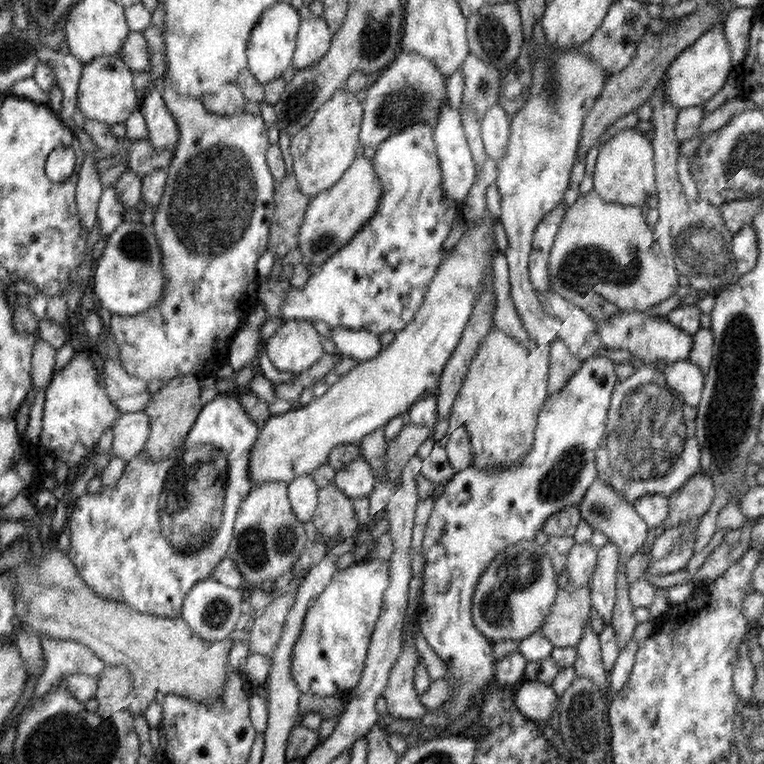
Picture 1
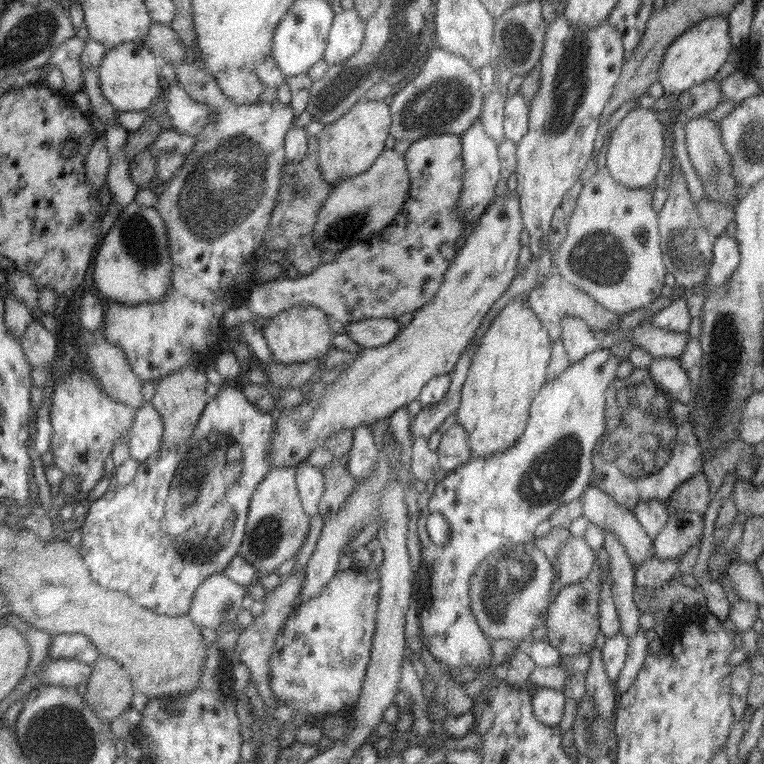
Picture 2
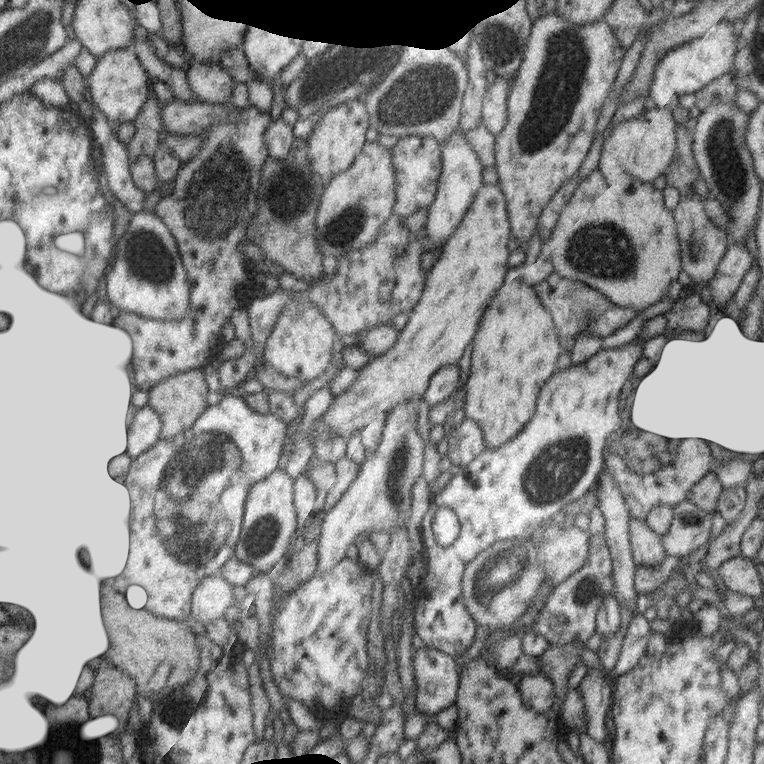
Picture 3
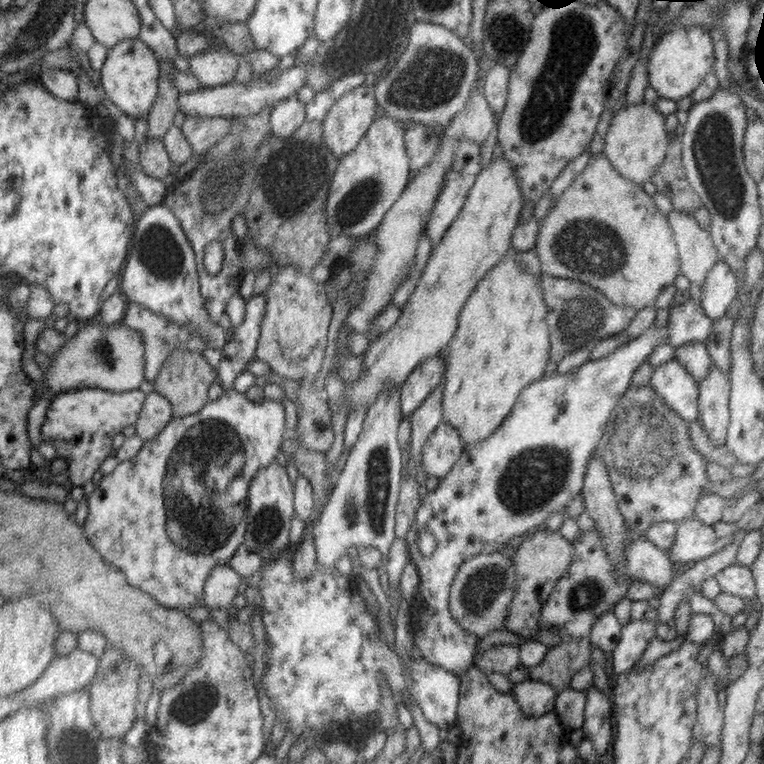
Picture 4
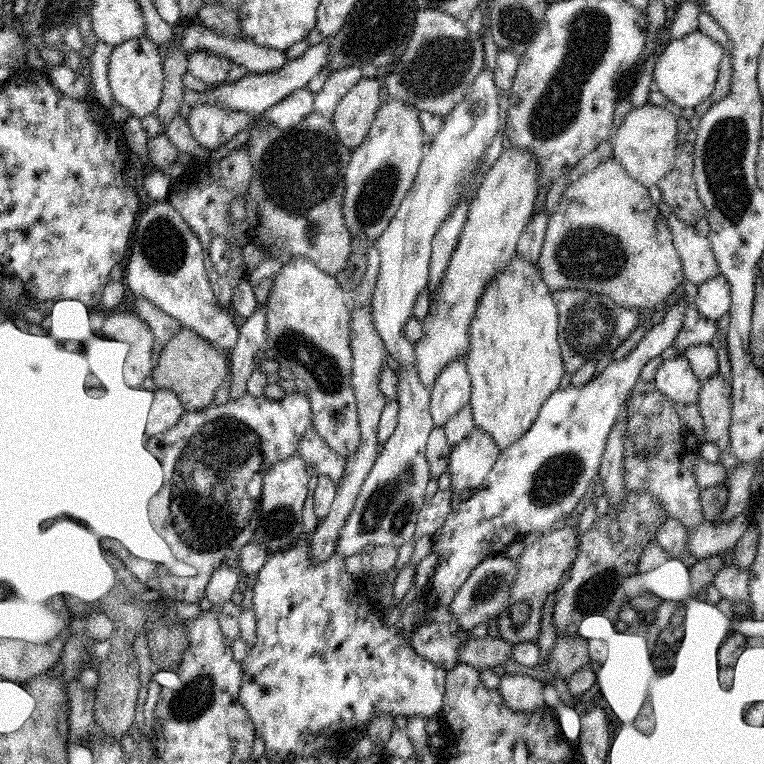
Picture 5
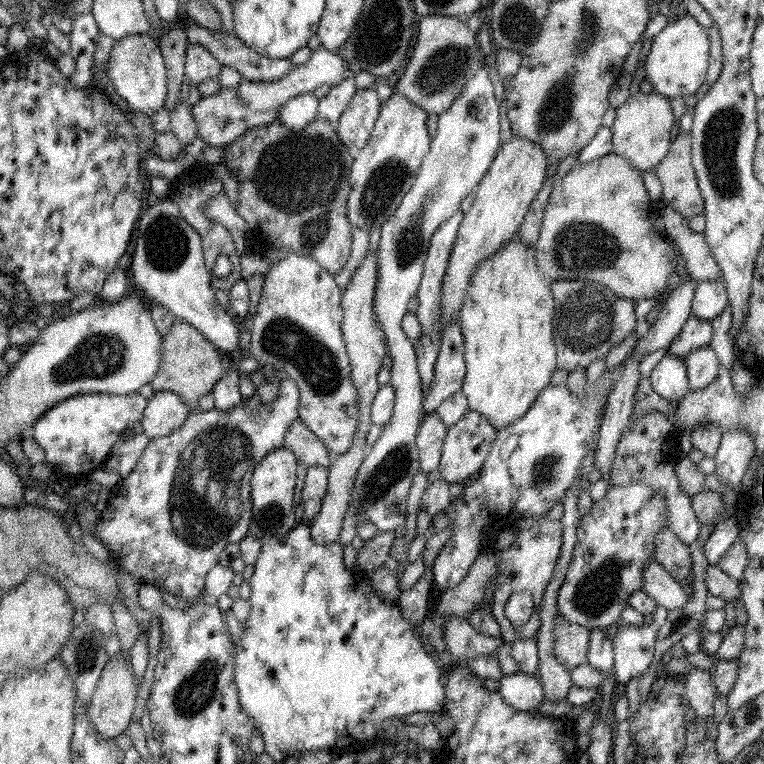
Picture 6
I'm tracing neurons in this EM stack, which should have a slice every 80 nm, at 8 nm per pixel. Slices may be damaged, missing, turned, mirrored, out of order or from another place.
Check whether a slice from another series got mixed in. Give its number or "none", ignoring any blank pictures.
none

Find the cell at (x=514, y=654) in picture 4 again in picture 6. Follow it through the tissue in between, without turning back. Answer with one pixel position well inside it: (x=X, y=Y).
(x=462, y=641)

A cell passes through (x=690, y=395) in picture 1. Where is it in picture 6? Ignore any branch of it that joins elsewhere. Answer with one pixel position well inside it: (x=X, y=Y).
(x=671, y=380)

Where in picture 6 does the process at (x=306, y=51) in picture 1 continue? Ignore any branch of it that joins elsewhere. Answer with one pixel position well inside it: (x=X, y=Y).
(x=338, y=23)

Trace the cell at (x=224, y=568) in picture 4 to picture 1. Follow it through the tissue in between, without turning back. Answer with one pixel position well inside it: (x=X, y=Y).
(x=212, y=609)

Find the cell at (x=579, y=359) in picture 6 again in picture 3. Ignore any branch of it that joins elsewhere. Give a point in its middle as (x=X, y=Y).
(x=577, y=308)

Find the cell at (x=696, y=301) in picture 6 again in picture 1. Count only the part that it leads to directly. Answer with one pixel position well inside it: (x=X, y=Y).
(x=745, y=245)

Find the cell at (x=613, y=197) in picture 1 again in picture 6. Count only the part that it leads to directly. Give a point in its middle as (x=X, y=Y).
(x=642, y=129)

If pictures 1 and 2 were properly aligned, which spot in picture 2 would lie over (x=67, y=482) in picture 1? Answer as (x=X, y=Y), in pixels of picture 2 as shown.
(x=81, y=489)

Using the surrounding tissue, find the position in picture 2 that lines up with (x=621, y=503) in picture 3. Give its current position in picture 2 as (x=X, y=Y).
(x=616, y=504)

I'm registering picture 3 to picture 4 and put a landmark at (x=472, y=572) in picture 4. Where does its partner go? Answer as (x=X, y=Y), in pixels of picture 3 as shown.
(x=488, y=556)

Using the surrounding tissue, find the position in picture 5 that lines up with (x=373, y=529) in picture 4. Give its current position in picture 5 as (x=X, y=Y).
(x=392, y=533)

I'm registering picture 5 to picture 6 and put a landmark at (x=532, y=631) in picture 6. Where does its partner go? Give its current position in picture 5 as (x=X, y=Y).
(x=533, y=633)

